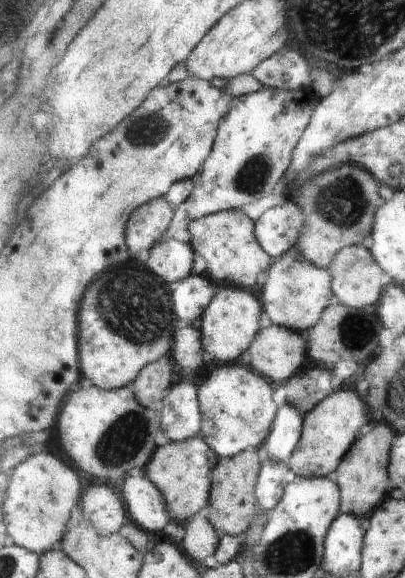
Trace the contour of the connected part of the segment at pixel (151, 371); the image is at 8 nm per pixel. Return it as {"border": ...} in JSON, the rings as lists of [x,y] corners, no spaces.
{"border":[[[160,361],[160,363],[148,365],[140,373],[134,389],[136,389],[135,393],[138,395],[138,401],[144,407],[152,408],[152,405],[154,405],[154,409],[158,411],[164,404],[166,397],[172,393],[172,388],[176,384],[174,383],[174,369],[172,369],[174,365],[173,361],[172,363],[168,363],[168,361],[162,363]]]}

